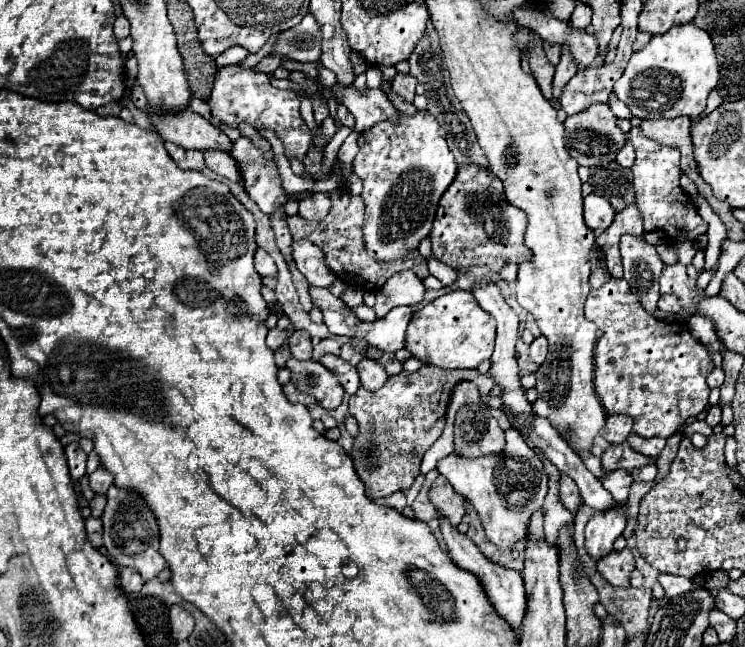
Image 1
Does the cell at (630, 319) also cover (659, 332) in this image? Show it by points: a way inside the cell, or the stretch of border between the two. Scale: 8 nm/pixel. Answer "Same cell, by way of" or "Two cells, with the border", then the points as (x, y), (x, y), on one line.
Same cell, by way of (636, 315), (652, 322)

